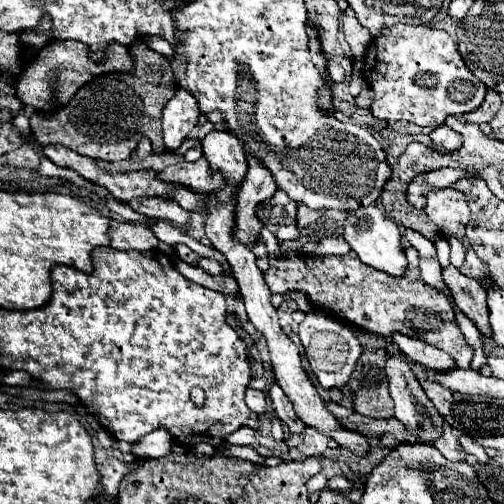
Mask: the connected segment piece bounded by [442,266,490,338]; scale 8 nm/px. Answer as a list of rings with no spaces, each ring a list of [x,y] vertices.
[[[448,266],[442,270],[442,278],[448,284],[456,306],[476,324],[484,338],[490,338],[490,322],[488,322],[488,306],[486,306],[486,290],[460,274],[458,268]]]

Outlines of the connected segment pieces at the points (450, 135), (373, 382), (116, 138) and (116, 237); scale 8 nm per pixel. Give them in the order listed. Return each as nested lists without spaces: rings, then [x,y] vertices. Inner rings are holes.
[[[438,126],[432,130],[430,134],[432,142],[434,142],[434,148],[438,150],[444,150],[444,152],[454,152],[462,146],[462,136],[454,130],[450,130],[448,126]]]
[[[374,350],[374,352],[364,352],[358,358],[358,366],[354,368],[354,374],[350,376],[350,390],[354,394],[354,410],[362,416],[368,418],[390,418],[394,414],[394,404],[390,398],[388,382],[386,382],[386,372],[382,370],[386,366],[386,350]]]
[[[144,42],[130,46],[136,60],[134,74],[106,74],[82,86],[76,96],[54,114],[30,116],[34,138],[48,146],[64,146],[82,156],[106,162],[120,162],[134,154],[140,138],[150,138],[154,154],[164,154],[162,106],[174,96],[176,80],[170,60],[150,50]]]
[[[112,220],[110,228],[112,248],[116,250],[152,250],[158,246],[156,236],[150,232],[146,224],[132,224],[132,222],[116,222]]]

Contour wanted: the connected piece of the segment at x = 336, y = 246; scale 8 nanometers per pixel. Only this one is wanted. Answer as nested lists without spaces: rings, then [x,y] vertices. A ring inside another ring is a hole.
[[[328,237],[321,240],[319,244],[307,242],[303,245],[303,254],[312,256],[330,256],[330,254],[346,254],[350,252],[350,246],[343,237]]]

